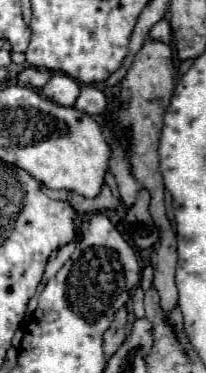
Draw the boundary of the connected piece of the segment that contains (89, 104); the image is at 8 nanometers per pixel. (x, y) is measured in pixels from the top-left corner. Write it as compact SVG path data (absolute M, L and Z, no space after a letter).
M83 84L81 86L81 92L79 92L79 100L75 102L75 108L85 112L85 114L103 114L105 108L107 108L107 102L105 102L105 94L95 88L95 86L87 86Z

